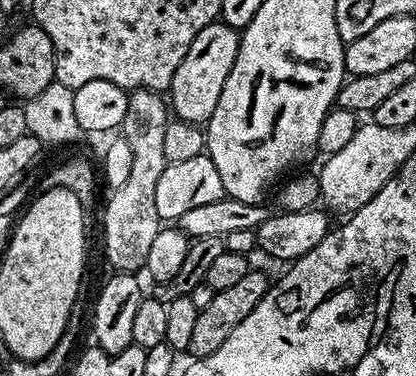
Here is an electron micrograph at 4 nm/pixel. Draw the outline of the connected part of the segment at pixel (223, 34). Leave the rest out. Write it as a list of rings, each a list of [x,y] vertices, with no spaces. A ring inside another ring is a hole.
[[[221,20],[208,24],[208,28],[200,28],[184,60],[180,60],[180,68],[176,68],[176,76],[172,76],[168,91],[168,106],[177,121],[199,124],[209,122],[212,112],[216,112],[220,92],[224,92],[224,80],[228,80],[228,72],[232,72],[239,37],[239,31]]]

